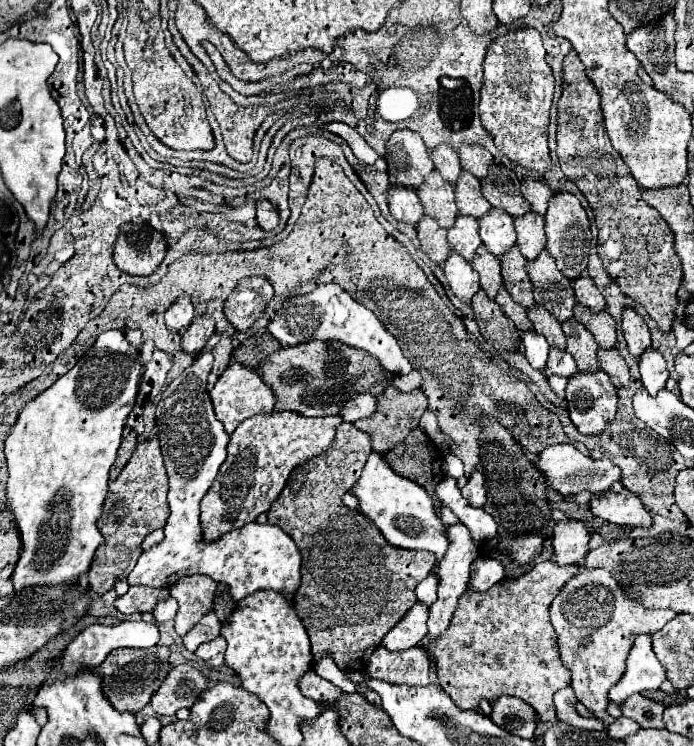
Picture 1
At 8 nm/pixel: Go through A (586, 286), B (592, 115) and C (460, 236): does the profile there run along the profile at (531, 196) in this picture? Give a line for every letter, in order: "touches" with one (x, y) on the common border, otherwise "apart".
A: apart
B: apart
C: apart

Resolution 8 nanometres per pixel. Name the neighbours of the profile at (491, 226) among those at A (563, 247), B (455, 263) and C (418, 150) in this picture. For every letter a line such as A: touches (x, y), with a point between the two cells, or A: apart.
A: apart
B: apart
C: apart

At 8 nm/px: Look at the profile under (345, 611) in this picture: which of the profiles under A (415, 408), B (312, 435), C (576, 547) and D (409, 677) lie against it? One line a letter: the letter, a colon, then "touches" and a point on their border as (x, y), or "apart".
A: touches (366, 433)
B: touches (301, 463)
C: apart
D: touches (369, 657)

